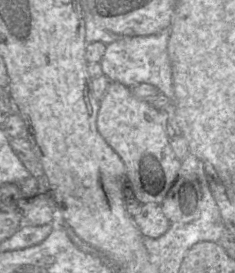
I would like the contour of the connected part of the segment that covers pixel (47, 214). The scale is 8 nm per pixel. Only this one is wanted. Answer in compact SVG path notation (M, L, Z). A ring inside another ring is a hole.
M38 193L31 199L20 198L17 203L21 213L21 227L22 226L43 226L51 223L53 213L56 208L55 201L51 193Z

